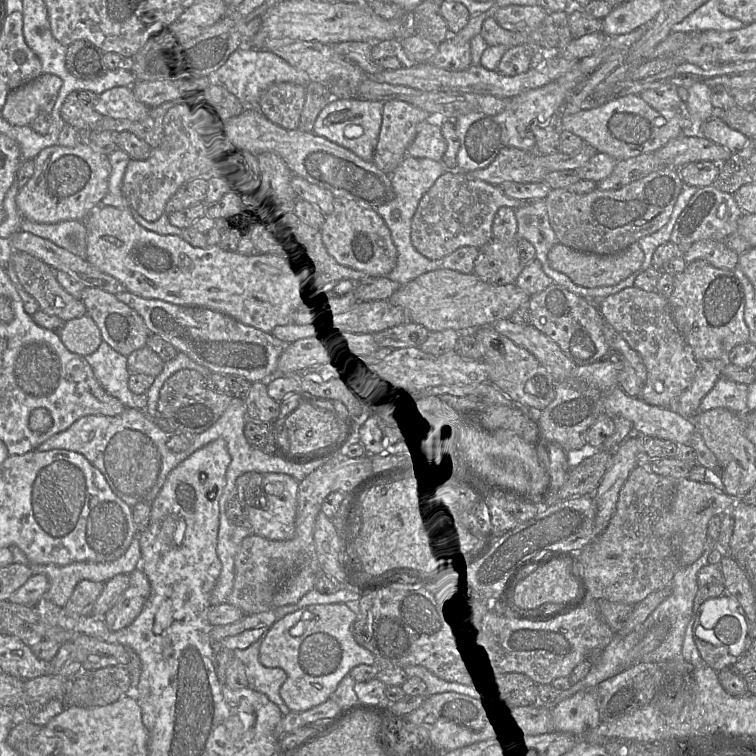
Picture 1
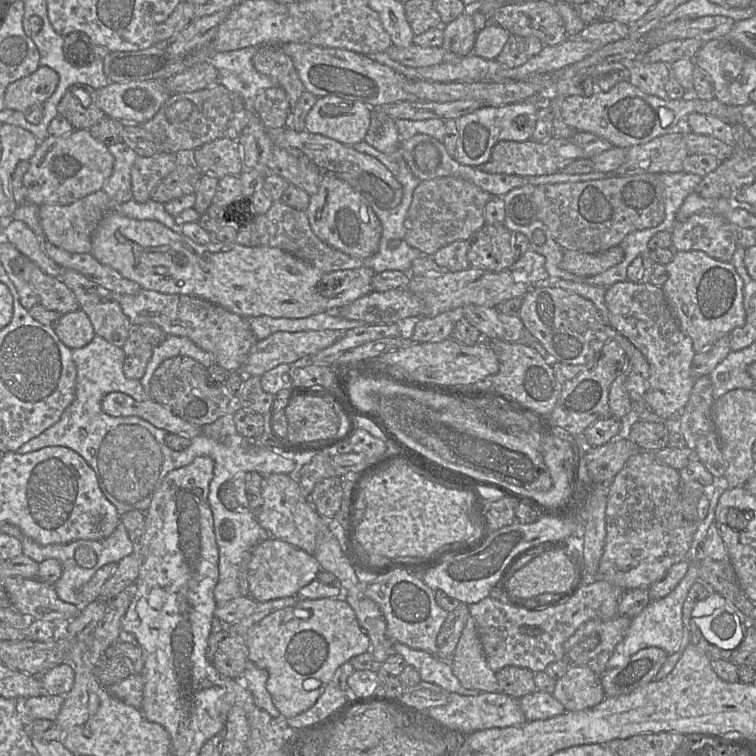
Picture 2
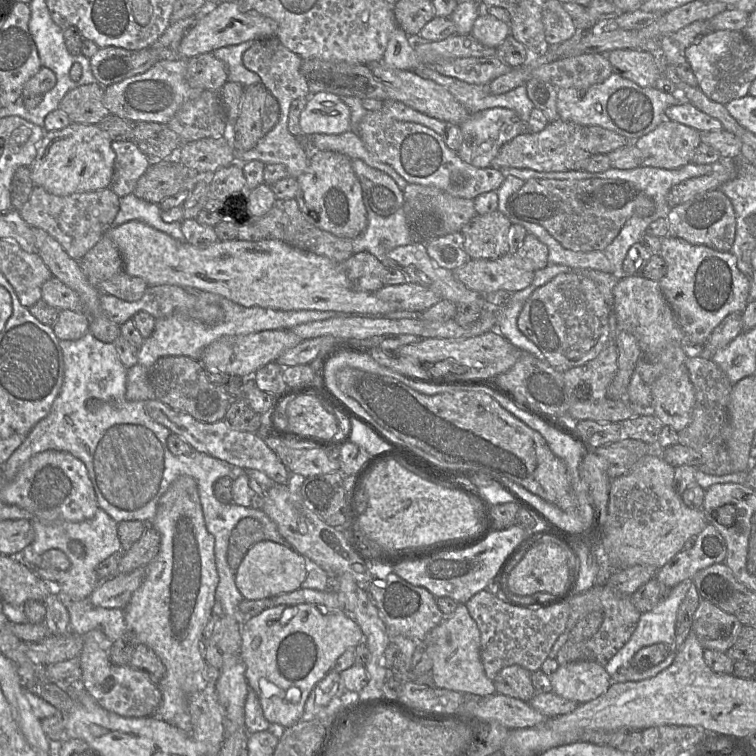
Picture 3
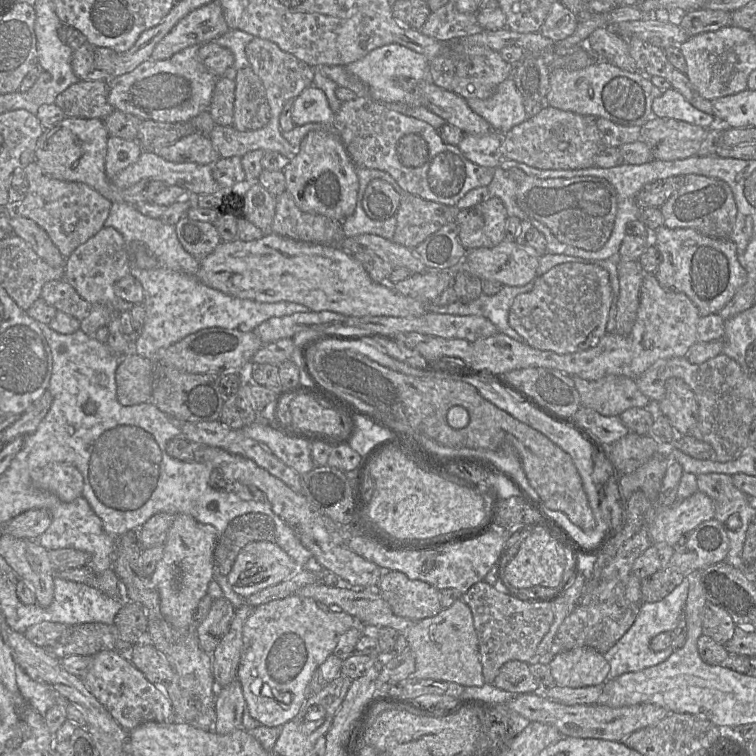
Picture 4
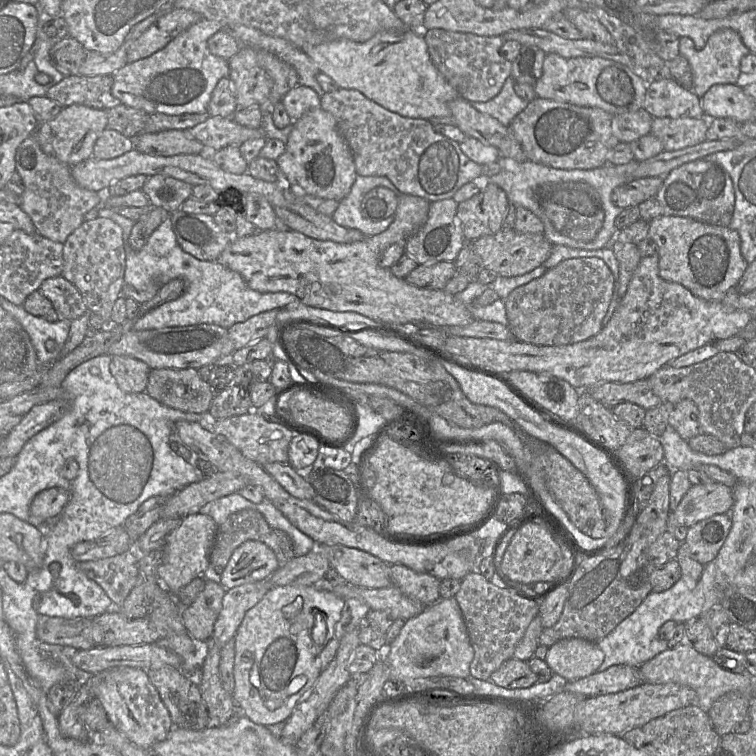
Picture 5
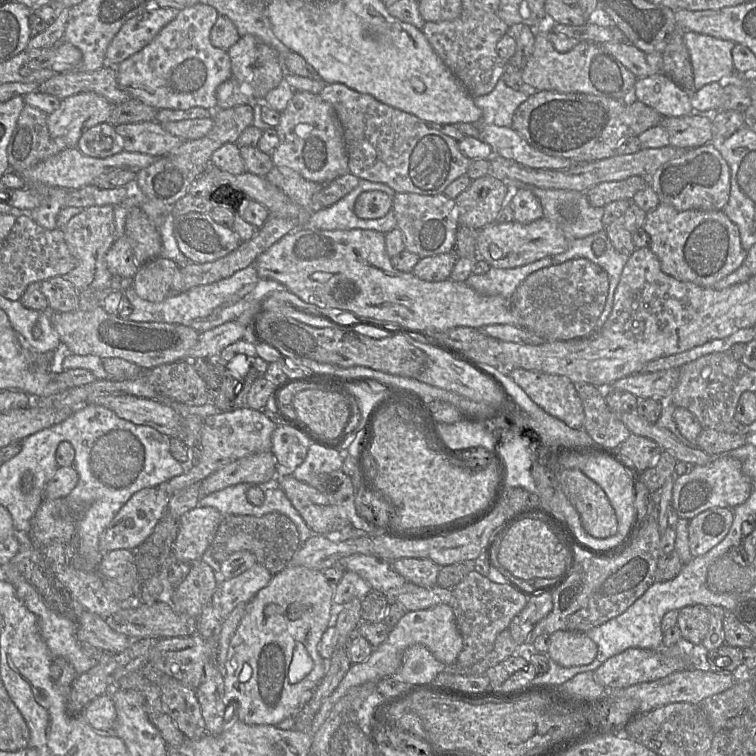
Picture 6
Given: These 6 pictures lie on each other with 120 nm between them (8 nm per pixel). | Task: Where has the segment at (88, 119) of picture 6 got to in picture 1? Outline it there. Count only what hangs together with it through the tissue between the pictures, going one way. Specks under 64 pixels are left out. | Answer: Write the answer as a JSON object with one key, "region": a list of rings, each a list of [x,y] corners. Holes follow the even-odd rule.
{"region":[[[86,140],[74,147],[59,144],[47,147],[34,159],[34,173],[16,196],[17,207],[28,220],[53,224],[83,221],[99,205],[108,188],[111,164],[109,156],[97,151]]]}

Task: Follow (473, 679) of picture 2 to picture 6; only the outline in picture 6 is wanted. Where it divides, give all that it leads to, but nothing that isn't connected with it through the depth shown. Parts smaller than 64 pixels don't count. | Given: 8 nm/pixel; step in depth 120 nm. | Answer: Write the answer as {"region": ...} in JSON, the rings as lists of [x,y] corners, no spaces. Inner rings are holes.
{"region":[[[439,604],[425,610],[406,612],[396,626],[390,630],[387,639],[373,649],[368,659],[362,663],[351,664],[338,687],[324,699],[320,710],[313,719],[310,731],[315,733],[321,727],[333,706],[350,689],[367,682],[378,682],[387,677],[394,677],[401,668],[405,650],[413,645],[426,647],[434,658],[447,668],[456,668],[458,655],[463,649],[463,639],[457,628],[454,612],[449,604]]]}

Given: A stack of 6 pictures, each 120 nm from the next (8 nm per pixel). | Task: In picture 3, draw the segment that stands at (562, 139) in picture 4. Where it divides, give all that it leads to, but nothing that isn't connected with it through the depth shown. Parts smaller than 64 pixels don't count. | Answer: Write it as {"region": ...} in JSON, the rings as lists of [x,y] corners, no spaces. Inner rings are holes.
{"region":[[[558,119],[549,122],[540,132],[525,130],[498,150],[491,167],[531,169],[538,172],[582,170],[584,162],[591,156],[585,145],[585,127]]]}

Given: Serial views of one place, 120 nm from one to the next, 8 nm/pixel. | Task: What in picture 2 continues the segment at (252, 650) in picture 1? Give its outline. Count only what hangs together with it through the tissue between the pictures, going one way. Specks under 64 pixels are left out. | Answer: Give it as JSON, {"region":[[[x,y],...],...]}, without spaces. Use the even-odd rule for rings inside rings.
{"region":[[[247,660],[245,670],[240,678],[247,690],[252,694],[255,704],[268,712],[276,720],[281,720],[282,715],[272,702],[272,697],[266,689],[268,672],[255,666]]]}

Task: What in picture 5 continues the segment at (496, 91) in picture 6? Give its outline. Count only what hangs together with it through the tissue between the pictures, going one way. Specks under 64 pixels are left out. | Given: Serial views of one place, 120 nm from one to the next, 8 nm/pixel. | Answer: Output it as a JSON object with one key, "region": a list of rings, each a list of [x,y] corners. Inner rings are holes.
{"region":[[[510,76],[505,81],[501,91],[486,102],[472,102],[479,112],[497,119],[504,126],[509,126],[512,120],[523,111],[529,101],[519,97],[515,90],[515,80]]]}

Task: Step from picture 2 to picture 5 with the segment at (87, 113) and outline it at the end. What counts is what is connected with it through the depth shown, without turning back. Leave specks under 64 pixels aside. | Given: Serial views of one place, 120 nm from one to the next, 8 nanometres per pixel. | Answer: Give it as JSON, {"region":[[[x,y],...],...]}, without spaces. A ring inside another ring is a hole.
{"region":[[[65,76],[60,82],[51,86],[46,97],[67,107],[80,104],[95,109],[109,110],[121,102],[112,95],[113,76]]]}

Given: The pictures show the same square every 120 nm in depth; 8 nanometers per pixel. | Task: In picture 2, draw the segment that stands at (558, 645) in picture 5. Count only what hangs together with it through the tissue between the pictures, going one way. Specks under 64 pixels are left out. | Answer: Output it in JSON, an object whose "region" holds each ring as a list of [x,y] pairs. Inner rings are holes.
{"region":[[[570,665],[566,674],[556,681],[552,695],[565,707],[567,712],[592,708],[606,698],[600,676],[588,667],[577,665]]]}

